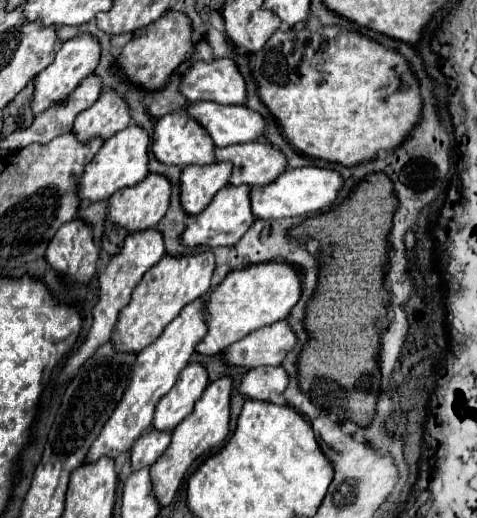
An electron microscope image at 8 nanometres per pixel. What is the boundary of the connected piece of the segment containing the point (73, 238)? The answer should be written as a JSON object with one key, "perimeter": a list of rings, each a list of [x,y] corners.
{"perimeter":[[[82,219],[62,225],[46,249],[48,265],[58,271],[68,285],[90,283],[96,275],[98,247],[92,241],[92,227]]]}

